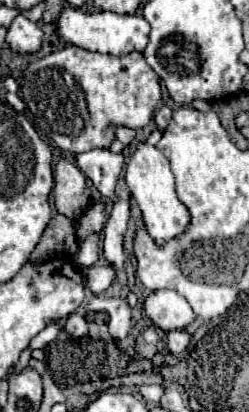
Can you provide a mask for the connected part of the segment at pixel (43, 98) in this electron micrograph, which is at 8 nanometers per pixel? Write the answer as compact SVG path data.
M65 46L61 50L31 62L21 78L21 98L35 116L35 126L41 128L49 140L53 140L61 150L71 154L89 152L95 148L107 150L115 140L115 126L129 126L135 130L145 128L161 100L159 76L145 62L141 52L131 52L127 56L111 56L99 52L87 52L77 46Z

